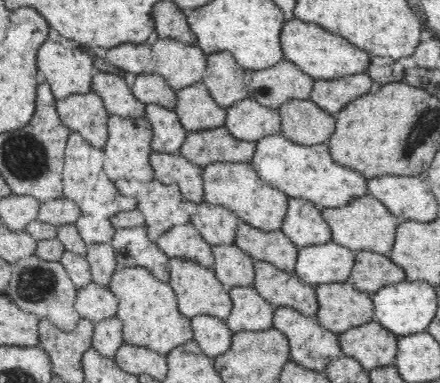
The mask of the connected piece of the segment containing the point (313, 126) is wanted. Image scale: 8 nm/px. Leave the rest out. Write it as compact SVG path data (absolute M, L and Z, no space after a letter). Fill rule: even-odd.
M293 99L278 108L281 133L297 144L311 146L328 142L335 130L335 117L311 99Z

